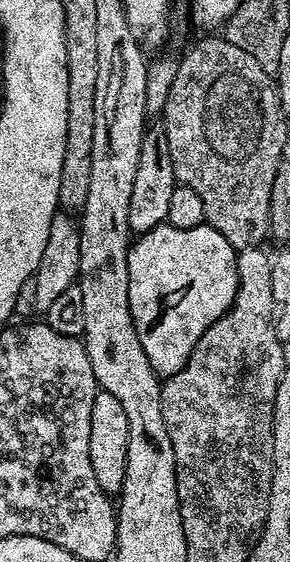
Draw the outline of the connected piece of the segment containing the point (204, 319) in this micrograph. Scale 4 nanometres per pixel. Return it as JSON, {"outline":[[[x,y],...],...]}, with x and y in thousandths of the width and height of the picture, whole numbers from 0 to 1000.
{"outline":[[[562,399],[524,406],[503,416],[472,418],[459,425],[441,448],[441,541],[455,548],[455,569],[469,577],[469,598],[483,598],[483,614],[497,619],[497,633],[510,633],[510,648],[524,648],[524,655],[562,674],[590,673],[607,662],[621,662],[621,655],[634,655],[648,648],[648,633],[662,633],[662,619],[676,619],[690,598],[703,598],[703,591],[717,591],[717,584],[731,584],[731,577],[745,577],[745,569],[759,569],[759,562],[790,555],[817,518],[821,447],[728,402],[700,399],[676,406],[593,406]]]}

